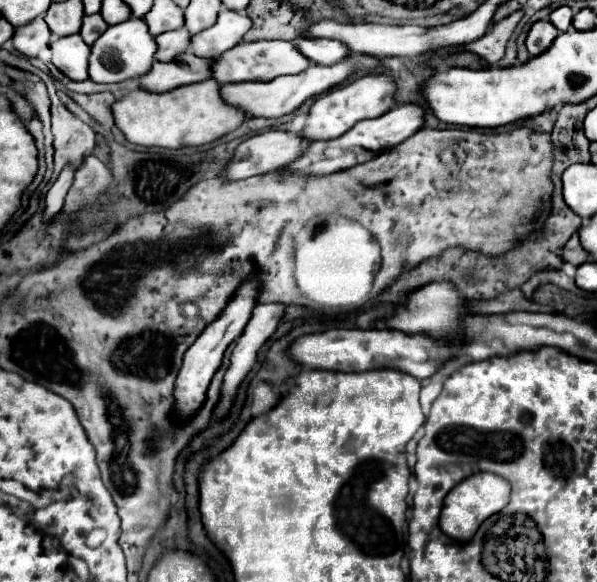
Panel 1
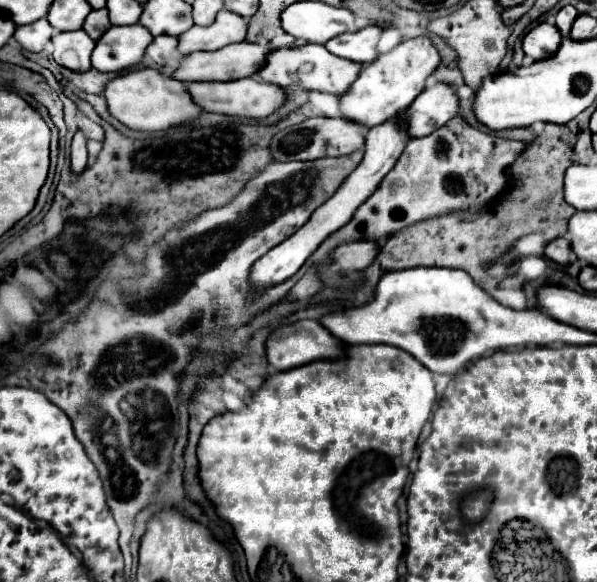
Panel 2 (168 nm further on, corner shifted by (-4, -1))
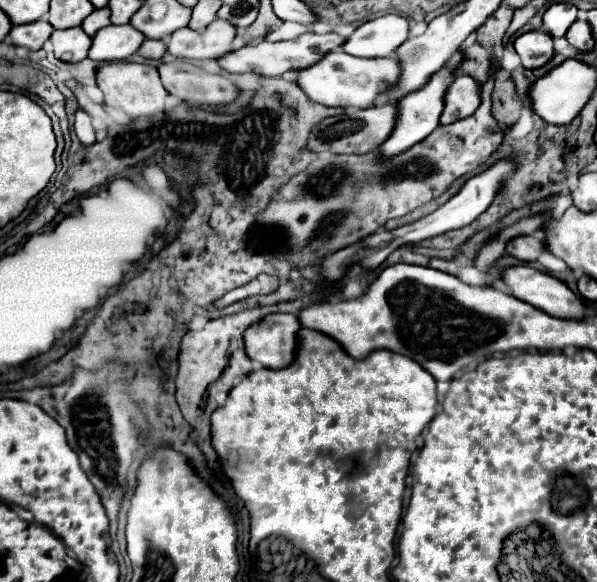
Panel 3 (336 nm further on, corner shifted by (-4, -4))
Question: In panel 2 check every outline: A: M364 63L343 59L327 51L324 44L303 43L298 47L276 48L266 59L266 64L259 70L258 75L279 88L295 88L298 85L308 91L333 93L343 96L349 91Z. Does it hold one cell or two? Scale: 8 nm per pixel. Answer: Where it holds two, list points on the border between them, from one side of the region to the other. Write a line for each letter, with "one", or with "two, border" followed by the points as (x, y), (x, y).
A: one

